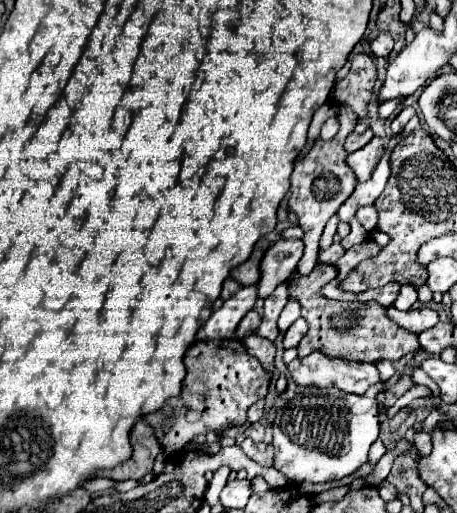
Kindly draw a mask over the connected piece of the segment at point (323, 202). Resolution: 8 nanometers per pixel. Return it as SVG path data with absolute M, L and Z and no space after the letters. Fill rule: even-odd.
M340 106L338 110L338 118L340 118L340 130L332 140L316 140L312 144L312 148L308 150L306 156L296 160L294 172L292 172L292 196L288 200L288 206L294 210L294 214L298 216L298 226L306 232L304 236L304 256L298 262L298 272L302 276L308 276L308 272L316 266L316 256L318 256L318 242L322 236L322 230L326 226L326 222L330 220L332 214L338 212L338 208L342 206L342 202L354 192L356 188L356 180L354 180L354 172L350 172L350 168L346 168L346 150L342 148L346 136L354 130L358 116L348 108L348 106Z

